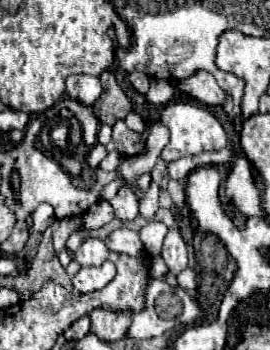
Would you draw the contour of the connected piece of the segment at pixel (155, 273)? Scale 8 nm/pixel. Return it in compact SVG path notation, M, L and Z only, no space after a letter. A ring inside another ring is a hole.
M157 255L157 257L153 257L151 259L151 277L155 277L155 279L165 279L165 275L167 275L167 265L163 263L163 259Z

